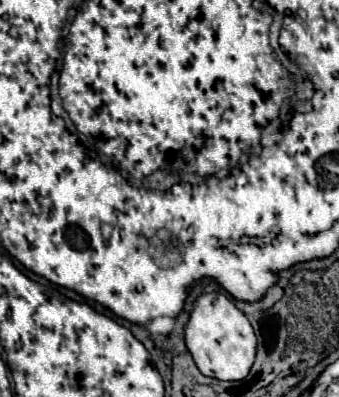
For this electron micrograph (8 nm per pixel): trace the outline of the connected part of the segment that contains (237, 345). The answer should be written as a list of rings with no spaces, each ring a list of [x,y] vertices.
[[[202,294],[196,298],[184,328],[186,346],[204,376],[218,380],[244,380],[254,364],[256,336],[248,318],[226,294]]]

